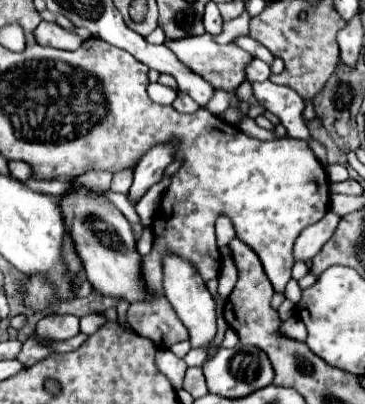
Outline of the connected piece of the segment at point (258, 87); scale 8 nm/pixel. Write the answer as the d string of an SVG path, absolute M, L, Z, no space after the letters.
M273 81L251 83L251 87L253 87L253 95L255 95L257 103L279 117L279 121L287 129L287 135L295 137L295 139L305 139L317 159L322 162L321 164L327 165L326 148L311 138L307 123L301 117L305 103L297 95L297 91L293 91L291 87L285 87L285 85L277 85Z

